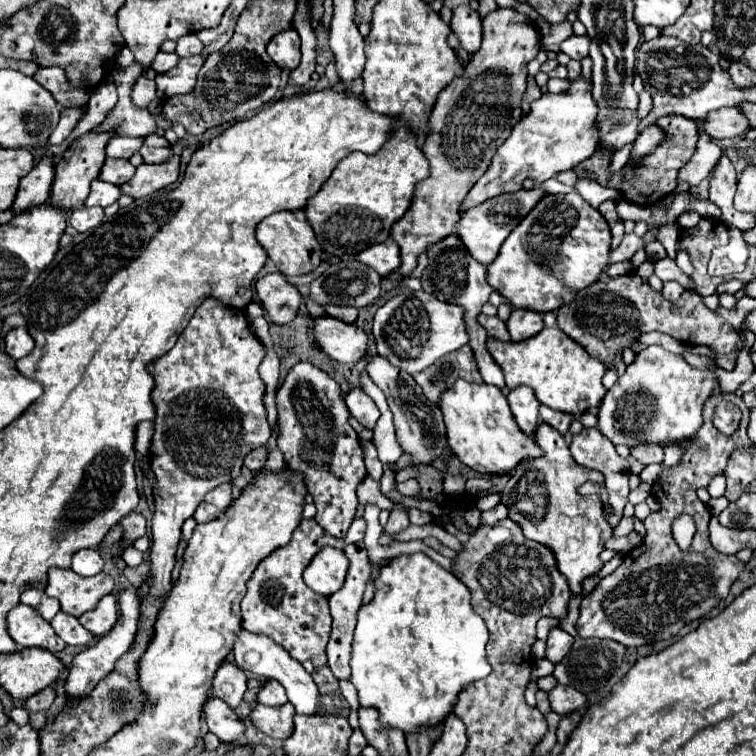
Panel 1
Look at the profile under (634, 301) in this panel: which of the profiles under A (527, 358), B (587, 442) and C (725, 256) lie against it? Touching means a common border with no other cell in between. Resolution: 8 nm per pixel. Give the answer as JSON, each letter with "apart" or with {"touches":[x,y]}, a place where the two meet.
{"A":{"touches":[583,347]},"B":"apart","C":"apart"}

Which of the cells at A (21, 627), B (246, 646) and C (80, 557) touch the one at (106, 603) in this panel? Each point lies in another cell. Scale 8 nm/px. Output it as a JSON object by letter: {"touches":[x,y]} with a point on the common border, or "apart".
{"A":"apart","B":"apart","C":"apart"}

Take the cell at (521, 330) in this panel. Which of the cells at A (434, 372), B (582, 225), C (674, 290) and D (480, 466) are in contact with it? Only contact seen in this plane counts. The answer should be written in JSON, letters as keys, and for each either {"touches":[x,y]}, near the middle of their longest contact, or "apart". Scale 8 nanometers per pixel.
{"A":"apart","B":{"touches":[528,309]},"C":"apart","D":"apart"}

